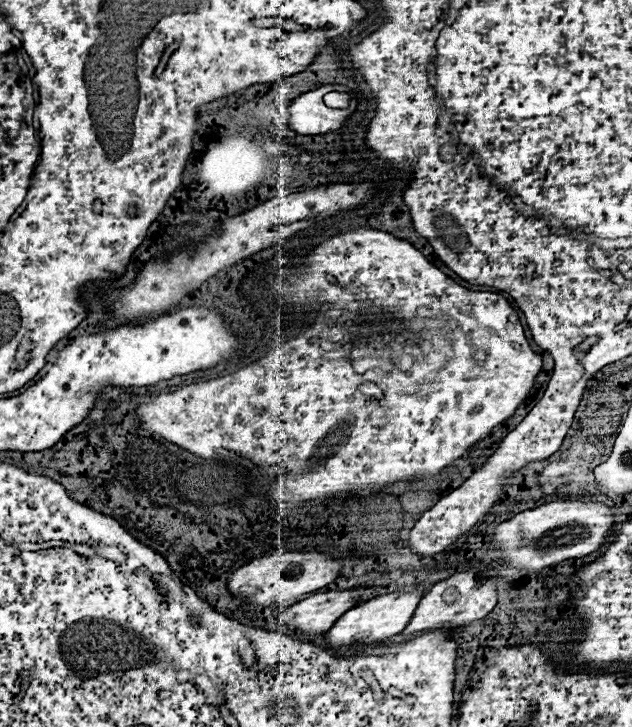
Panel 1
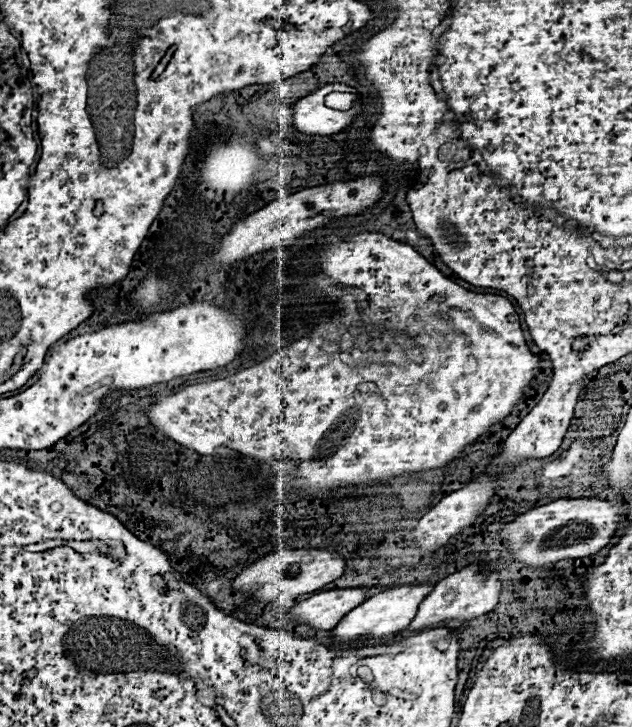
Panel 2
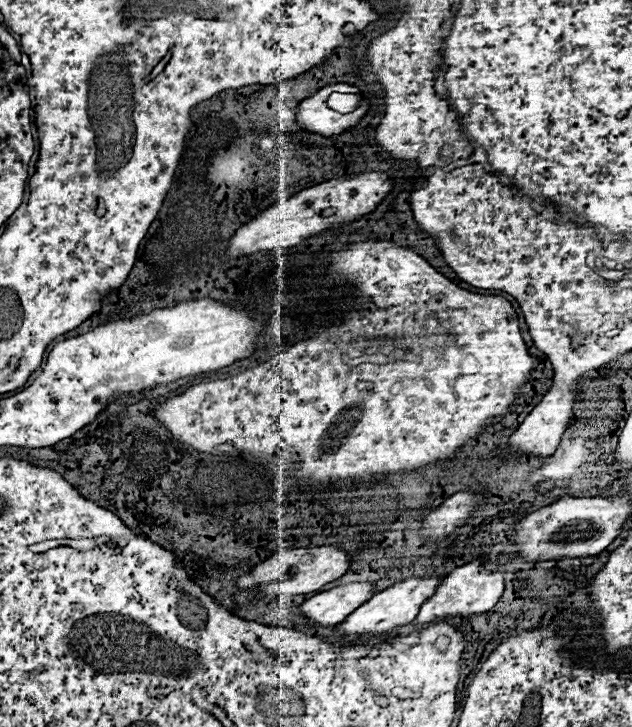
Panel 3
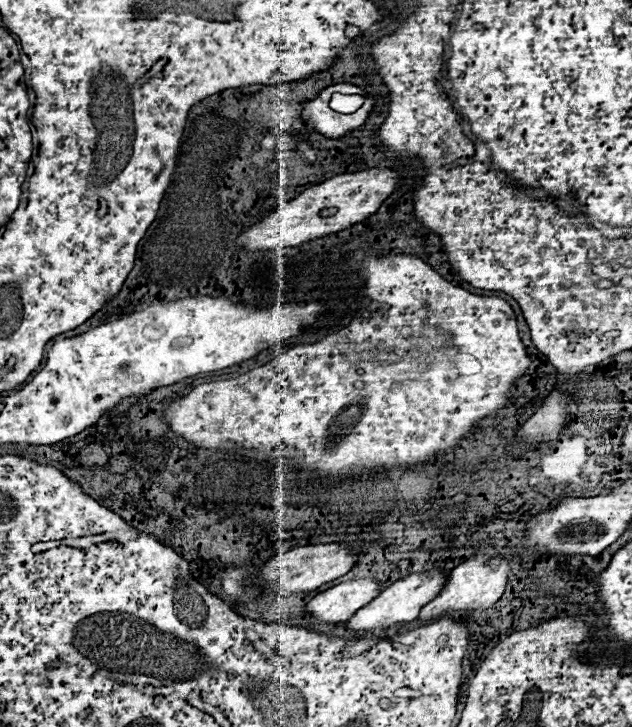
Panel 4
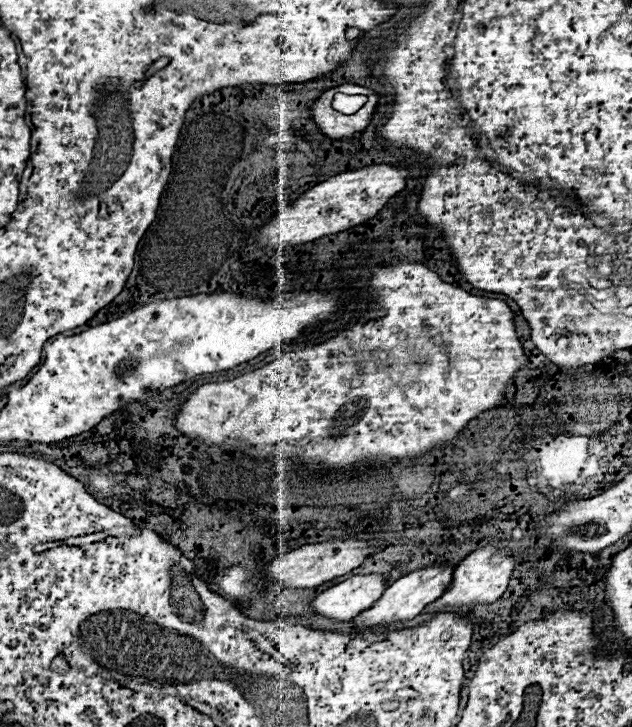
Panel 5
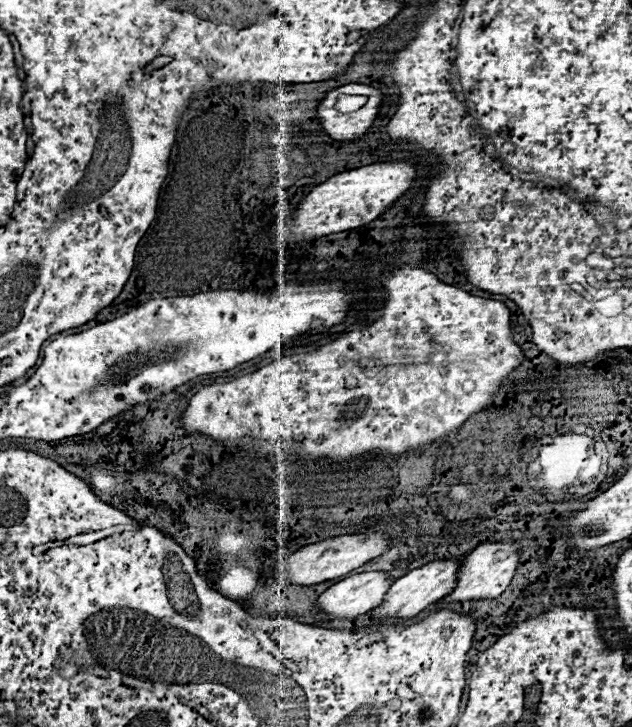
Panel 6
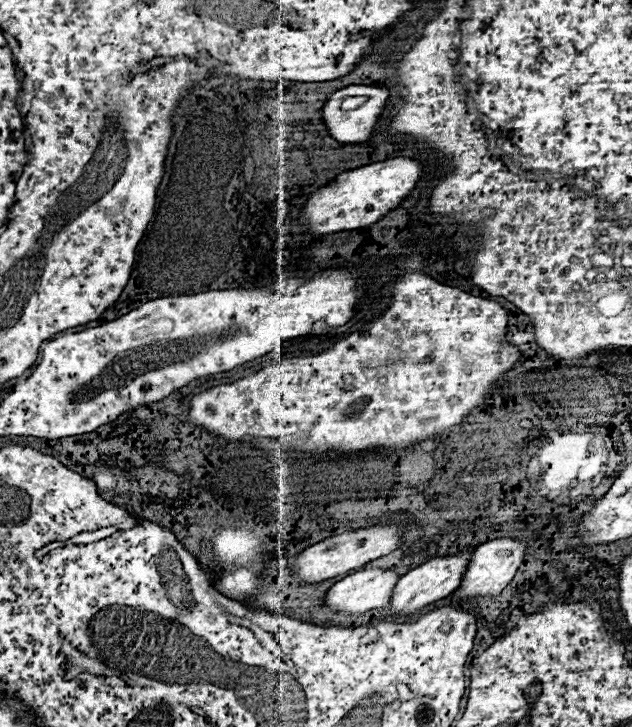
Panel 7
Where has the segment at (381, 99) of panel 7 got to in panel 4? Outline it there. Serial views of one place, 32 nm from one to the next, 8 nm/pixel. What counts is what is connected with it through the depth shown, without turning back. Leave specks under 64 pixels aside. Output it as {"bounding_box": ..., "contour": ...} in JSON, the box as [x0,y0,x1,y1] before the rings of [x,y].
{"bounding_box":[300,84,374,138],"contour":[[[334,84],[334,86],[328,86],[324,88],[316,98],[304,102],[302,106],[302,114],[300,114],[300,120],[314,128],[316,132],[320,132],[322,136],[326,138],[340,138],[352,130],[358,130],[362,124],[365,123],[368,117],[368,112],[372,110],[372,104],[374,104],[374,98],[366,98],[366,102],[362,104],[362,108],[359,108],[356,112],[345,115],[338,113],[334,110],[330,110],[328,102],[330,102],[330,96],[334,92],[346,92],[346,94],[366,94],[364,90],[360,90],[358,86],[354,84]]]}

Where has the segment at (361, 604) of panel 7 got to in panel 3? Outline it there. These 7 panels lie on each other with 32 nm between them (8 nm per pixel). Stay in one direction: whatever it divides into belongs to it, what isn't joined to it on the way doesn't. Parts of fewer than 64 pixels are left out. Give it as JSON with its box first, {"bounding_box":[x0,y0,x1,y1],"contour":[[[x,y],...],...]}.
{"bounding_box":[298,582,372,628],"contour":[[[358,582],[348,586],[338,586],[326,592],[318,592],[298,606],[298,614],[312,624],[330,628],[340,624],[354,608],[372,598],[372,584]]]}

